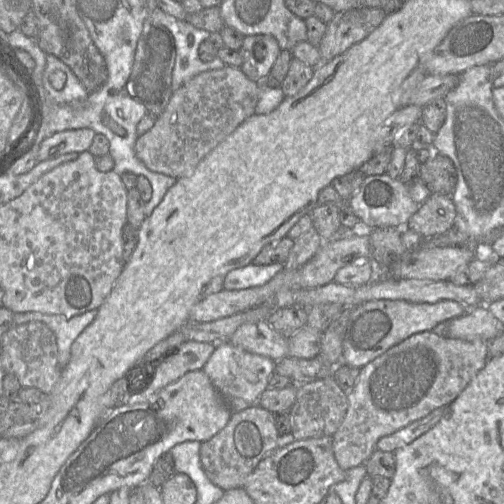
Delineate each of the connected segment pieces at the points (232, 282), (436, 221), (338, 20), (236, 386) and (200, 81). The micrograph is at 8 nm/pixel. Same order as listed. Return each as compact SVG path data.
M250 263L231 270L225 277L223 289L241 290L264 285L285 268L285 263L256 265Z
M431 194L409 220L410 230L425 239L445 234L455 226L457 208L451 195Z
M363 7L336 12L327 23L327 30L318 45L323 61L343 54L354 44L362 41L385 19L380 7Z
M224 340L216 344L216 349L203 367L203 371L232 413L235 413L258 405L261 394L269 387L269 379L275 371L275 361L240 349Z
M225 65L222 69L201 72L175 90L153 127L138 137L135 154L151 171L176 179L191 175L199 162L242 122L255 114L261 85L250 80L239 68Z

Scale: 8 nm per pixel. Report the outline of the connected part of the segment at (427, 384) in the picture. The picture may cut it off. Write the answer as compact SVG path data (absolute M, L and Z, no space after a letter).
M434 330L413 334L361 368L359 378L348 392L345 417L333 434L333 452L339 466L347 471L365 464L376 450L378 441L410 423L424 418L433 410L448 406L465 389L489 359L489 342L447 337Z

